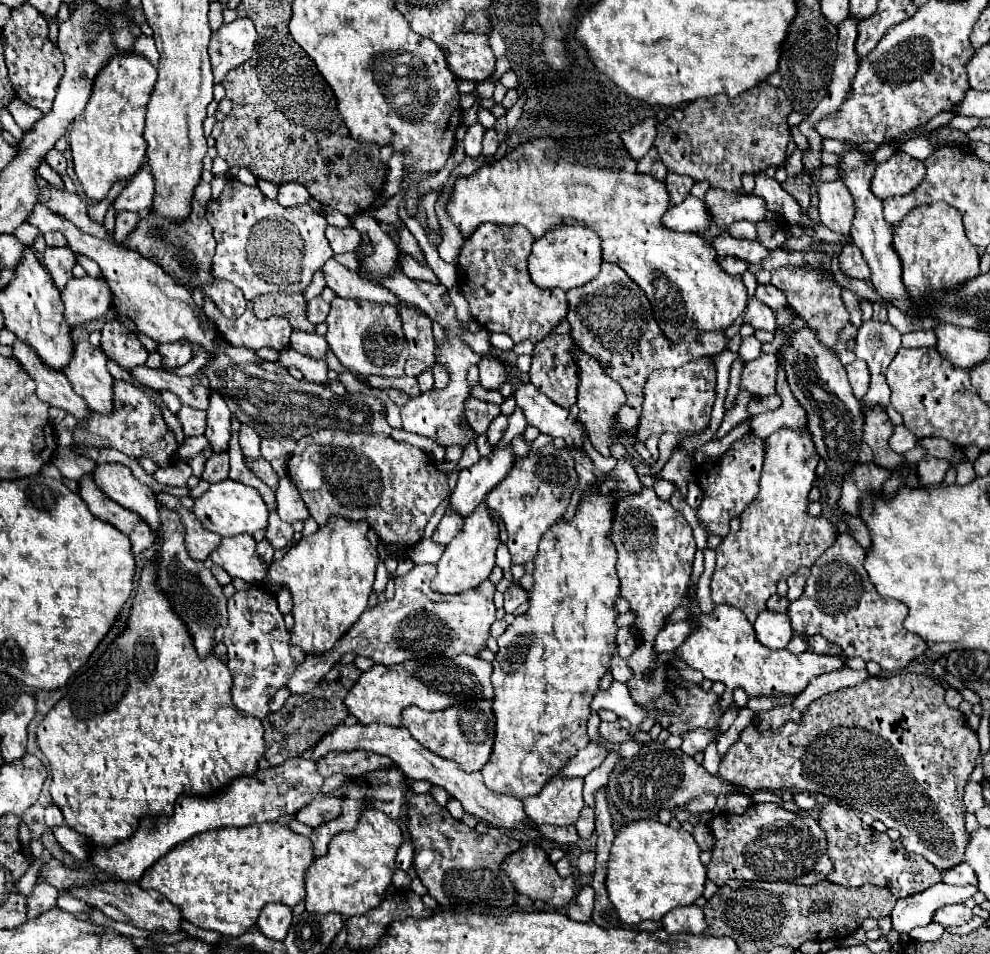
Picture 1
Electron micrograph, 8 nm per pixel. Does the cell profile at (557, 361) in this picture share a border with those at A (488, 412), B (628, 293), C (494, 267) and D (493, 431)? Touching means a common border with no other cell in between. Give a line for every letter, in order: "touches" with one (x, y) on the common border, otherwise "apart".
A: apart
B: touches (571, 338)
C: touches (543, 337)
D: apart

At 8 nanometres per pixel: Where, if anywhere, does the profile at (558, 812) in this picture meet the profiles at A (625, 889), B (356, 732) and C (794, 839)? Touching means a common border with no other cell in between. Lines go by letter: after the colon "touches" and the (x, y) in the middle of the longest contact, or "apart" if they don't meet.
A: apart
B: touches (523, 809)
C: apart

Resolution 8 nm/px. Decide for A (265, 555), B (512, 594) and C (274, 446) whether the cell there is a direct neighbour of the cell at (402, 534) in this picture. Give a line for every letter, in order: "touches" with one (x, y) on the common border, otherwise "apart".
A: apart
B: apart
C: touches (293, 450)

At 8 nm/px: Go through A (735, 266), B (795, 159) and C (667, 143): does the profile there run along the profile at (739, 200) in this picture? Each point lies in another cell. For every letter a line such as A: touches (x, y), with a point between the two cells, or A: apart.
A: apart
B: apart
C: touches (725, 190)

